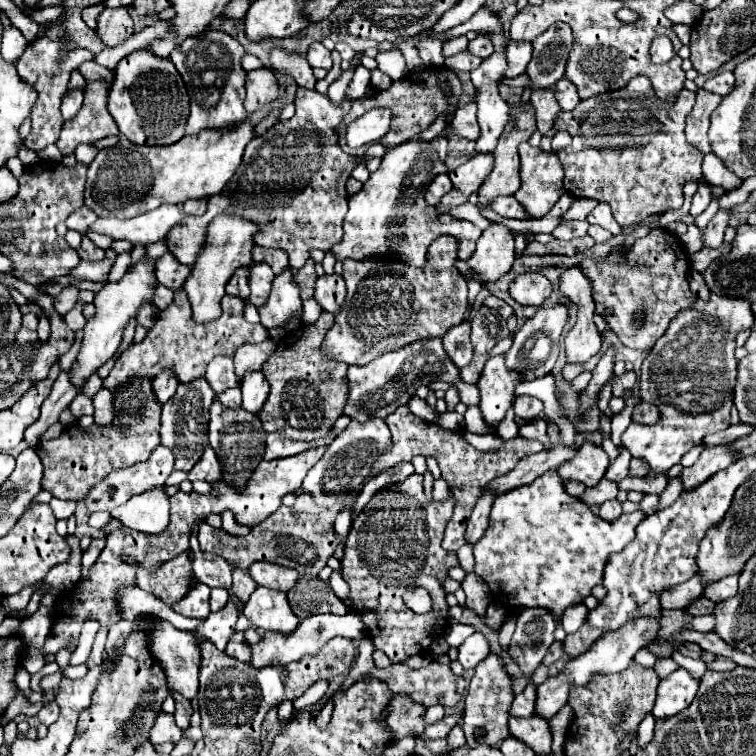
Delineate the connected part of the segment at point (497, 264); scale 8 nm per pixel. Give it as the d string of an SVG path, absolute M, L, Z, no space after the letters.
M492 222L476 242L476 252L468 260L470 268L478 274L478 282L484 286L498 280L510 270L514 262L514 236L510 228L500 222Z

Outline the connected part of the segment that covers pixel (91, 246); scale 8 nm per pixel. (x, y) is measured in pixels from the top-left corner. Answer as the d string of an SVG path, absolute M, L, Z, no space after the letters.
M88 236L82 238L82 244L80 244L80 248L78 248L76 252L78 252L78 256L80 256L82 260L86 261L100 261L104 258L104 250L98 248Z

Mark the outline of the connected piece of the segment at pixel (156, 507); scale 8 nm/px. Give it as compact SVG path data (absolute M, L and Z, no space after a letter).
M164 486L146 490L144 494L132 496L124 506L112 510L112 516L122 520L128 528L158 534L168 526L170 496L164 492Z

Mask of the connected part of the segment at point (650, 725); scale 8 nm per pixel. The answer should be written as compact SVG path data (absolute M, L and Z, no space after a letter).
M648 714L640 722L640 726L638 726L638 746L644 746L646 742L650 742L650 738L654 734L654 722L656 722L656 718L652 714Z

